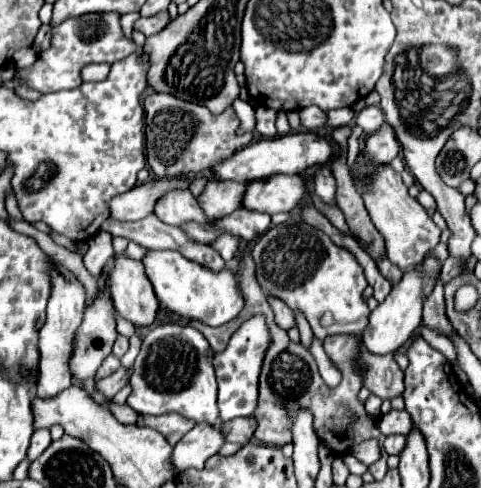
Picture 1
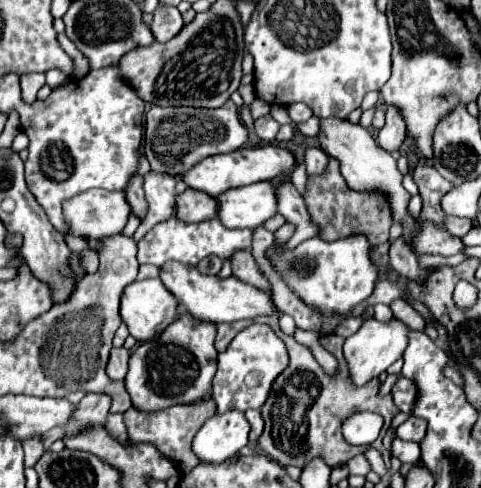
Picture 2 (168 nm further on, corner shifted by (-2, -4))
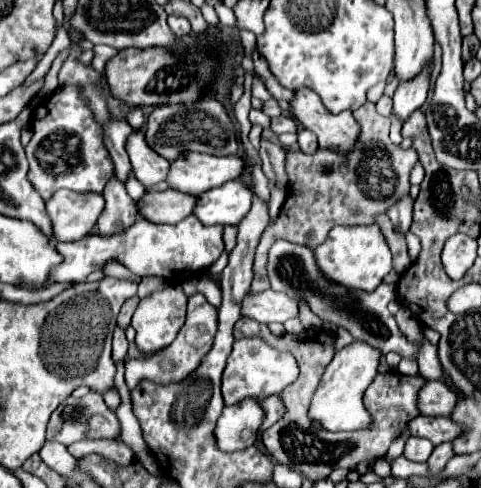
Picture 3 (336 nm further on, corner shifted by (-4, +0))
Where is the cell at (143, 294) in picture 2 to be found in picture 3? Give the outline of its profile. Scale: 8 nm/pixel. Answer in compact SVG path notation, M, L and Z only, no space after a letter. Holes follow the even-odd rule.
M169 285L165 291L157 291L139 303L131 325L137 331L135 345L143 355L153 355L173 343L173 339L177 337L179 329L185 323L185 303L187 303L187 297L185 297L181 285Z

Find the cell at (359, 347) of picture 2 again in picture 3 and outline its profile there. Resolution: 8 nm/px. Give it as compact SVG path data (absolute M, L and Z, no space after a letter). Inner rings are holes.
M353 341L345 349L337 351L333 361L327 365L321 383L311 399L309 405L309 419L319 423L327 431L357 431L359 427L369 427L371 417L367 415L367 409L363 407L363 393L369 387L369 383L377 375L381 353L373 347L367 347L367 343Z

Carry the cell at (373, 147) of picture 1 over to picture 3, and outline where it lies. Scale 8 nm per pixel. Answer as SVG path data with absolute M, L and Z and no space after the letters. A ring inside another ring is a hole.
M433 59L429 65L423 67L419 75L415 75L409 81L401 81L395 95L393 95L393 113L405 121L417 107L421 107L429 93L429 79L431 79Z

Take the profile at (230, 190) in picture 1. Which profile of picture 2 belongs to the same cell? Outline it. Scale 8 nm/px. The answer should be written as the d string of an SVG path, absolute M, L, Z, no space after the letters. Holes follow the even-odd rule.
M187 189L185 193L181 193L181 207L177 207L177 217L185 219L187 223L197 223L217 219L217 211L219 203L215 197L205 191Z

